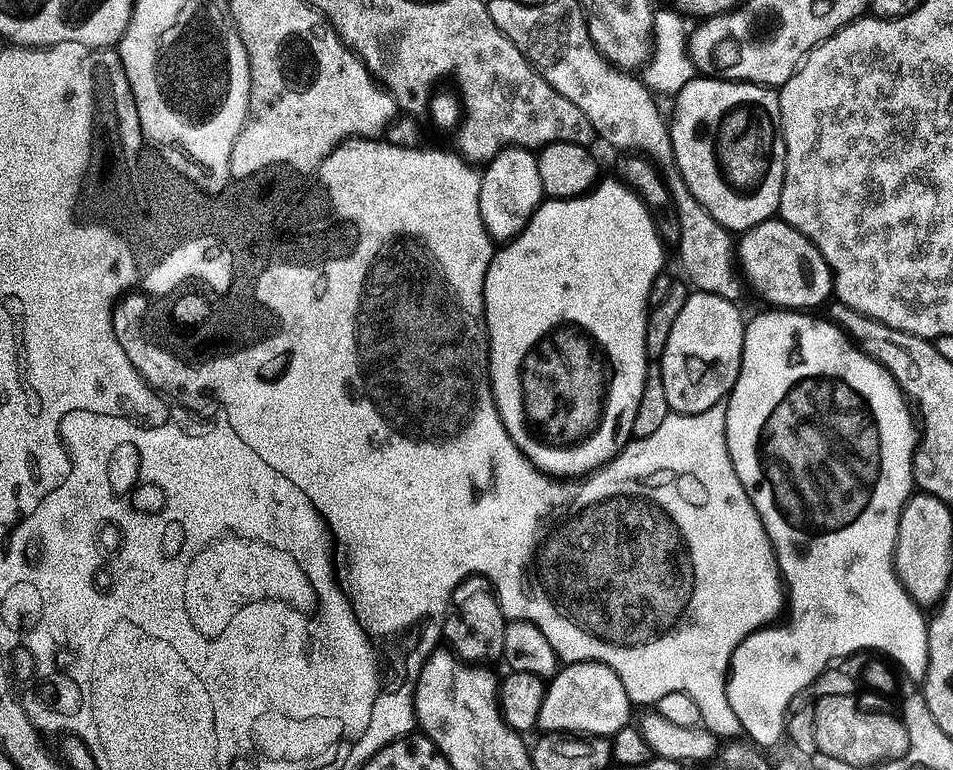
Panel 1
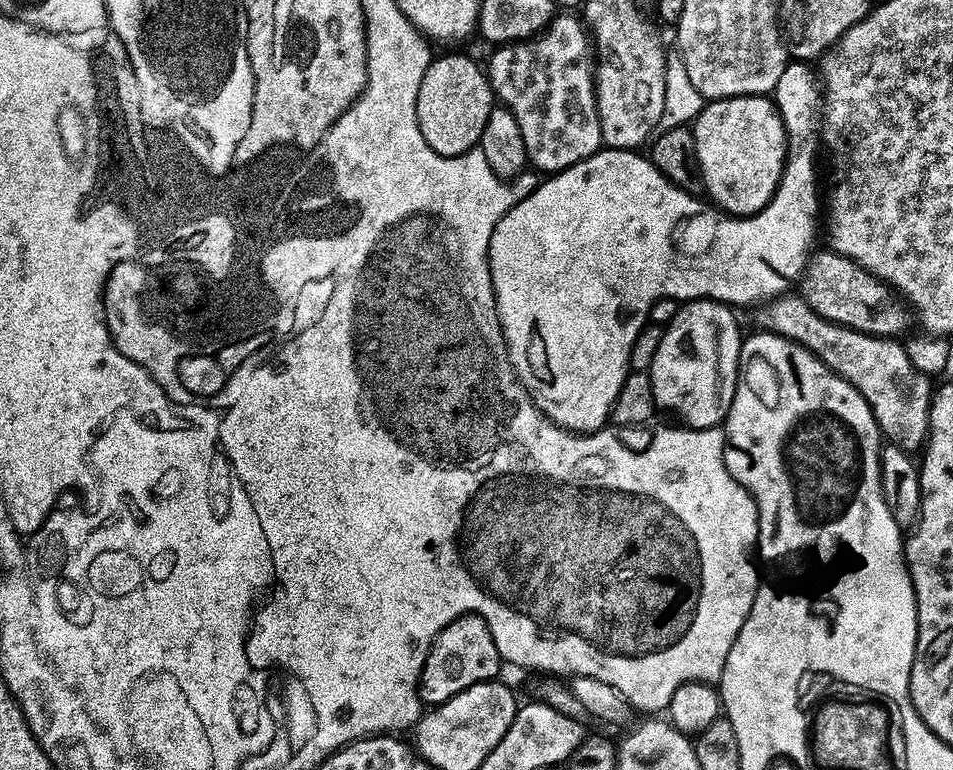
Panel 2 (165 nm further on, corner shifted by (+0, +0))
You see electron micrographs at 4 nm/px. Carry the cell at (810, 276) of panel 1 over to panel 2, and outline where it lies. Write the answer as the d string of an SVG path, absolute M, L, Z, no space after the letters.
M831 250L817 251L813 255L808 271L804 273L802 281L802 299L822 318L826 318L835 324L841 324L847 328L853 328L856 332L865 332L868 336L883 336L885 338L903 337L903 332L911 324L914 324L914 313L907 303L888 284L879 280L874 274L870 274L860 264L855 264L850 258Z

